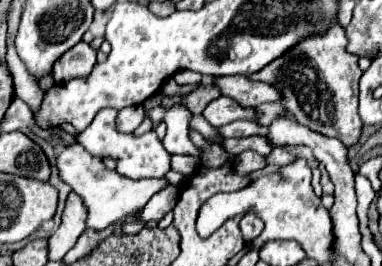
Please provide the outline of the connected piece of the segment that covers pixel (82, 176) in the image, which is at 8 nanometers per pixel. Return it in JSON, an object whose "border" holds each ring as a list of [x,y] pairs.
{"border":[[[80,143],[64,147],[64,151],[60,151],[56,155],[56,167],[58,167],[58,177],[66,185],[70,185],[70,189],[76,195],[80,195],[84,199],[84,207],[88,209],[86,229],[94,229],[94,231],[100,231],[100,229],[124,219],[126,215],[136,213],[152,199],[154,193],[158,193],[162,187],[168,185],[164,179],[142,179],[142,181],[124,179],[116,171],[108,171],[104,167],[102,159],[88,153],[84,149],[84,145],[80,145]]]}

